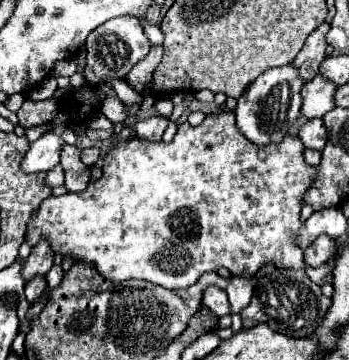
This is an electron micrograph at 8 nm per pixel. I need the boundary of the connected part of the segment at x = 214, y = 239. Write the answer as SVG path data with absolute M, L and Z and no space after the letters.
M232 112L210 114L210 116L204 118L204 122L200 126L190 126L188 122L184 122L184 124L178 126L178 132L176 132L174 140L168 142L168 144L166 142L146 142L146 140L140 140L140 138L130 138L130 140L114 144L106 152L104 166L102 166L102 176L94 182L88 182L86 190L66 192L62 196L48 196L40 204L38 212L30 218L28 230L26 230L26 240L28 240L30 246L36 246L40 240L46 240L54 254L70 256L74 262L92 264L98 270L98 274L102 274L104 278L108 278L112 282L124 282L124 280L130 280L130 278L140 278L140 280L154 282L162 288L174 288L176 290L176 288L192 286L206 272L218 272L220 266L228 268L234 276L252 278L262 266L272 264L276 268L294 268L294 270L304 268L309 278L322 286L324 278L332 274L333 267L326 263L323 267L308 269L308 266L302 260L304 250L298 250L298 246L294 246L294 238L298 236L298 230L302 228L302 222L300 222L302 196L310 188L310 184L314 182L314 176L318 172L314 166L308 166L304 162L302 152L304 152L304 144L298 140L298 136L286 136L280 144L270 144L270 146L264 146L264 148L254 146L236 128L236 120L234 120Z

